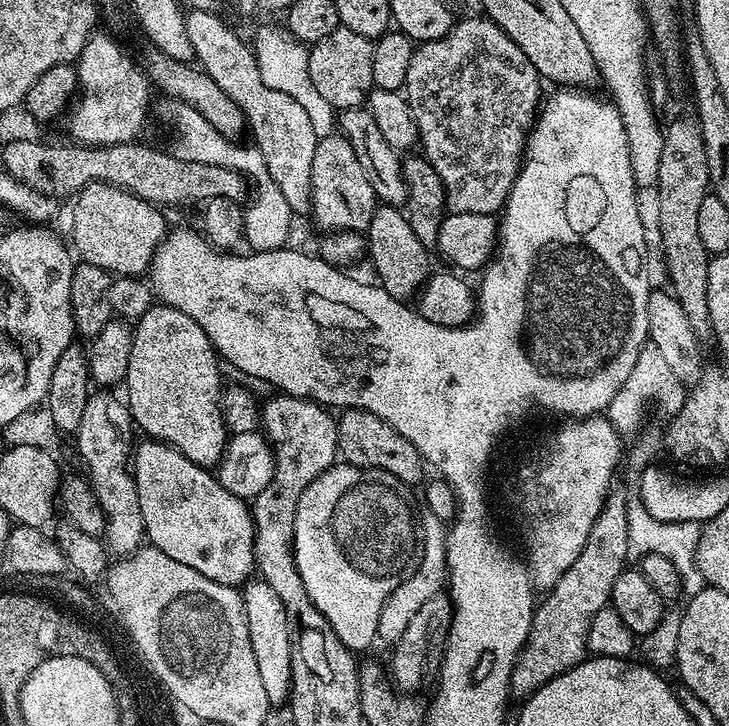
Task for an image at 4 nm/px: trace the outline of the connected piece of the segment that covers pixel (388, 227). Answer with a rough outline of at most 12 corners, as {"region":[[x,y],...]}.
{"region":[[396,206],[377,207],[366,256],[386,294],[411,301],[429,249]]}

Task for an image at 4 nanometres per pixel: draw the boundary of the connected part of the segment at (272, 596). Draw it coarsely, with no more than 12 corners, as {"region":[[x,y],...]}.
{"region":[[274,586],[242,593],[259,677],[278,706],[292,695],[292,625]]}

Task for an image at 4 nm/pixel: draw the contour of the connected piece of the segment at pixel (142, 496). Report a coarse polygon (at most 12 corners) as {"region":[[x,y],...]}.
{"region":[[144,438],[147,543],[216,583],[253,575],[251,507]]}

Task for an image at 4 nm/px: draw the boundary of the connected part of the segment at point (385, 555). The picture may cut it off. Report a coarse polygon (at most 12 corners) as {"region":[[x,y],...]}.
{"region":[[337,462],[298,498],[292,555],[360,654],[420,561],[413,489]]}

